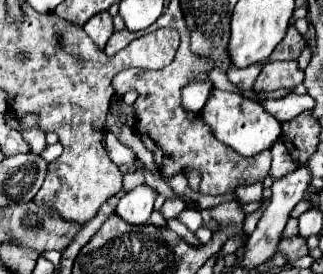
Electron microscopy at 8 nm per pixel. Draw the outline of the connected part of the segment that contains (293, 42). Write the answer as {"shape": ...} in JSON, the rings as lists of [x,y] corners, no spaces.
{"shape":[[[295,24],[289,26],[287,36],[279,42],[279,46],[273,50],[273,54],[265,62],[275,62],[275,60],[297,60],[299,54],[305,50],[307,38],[301,36],[295,28]]]}

